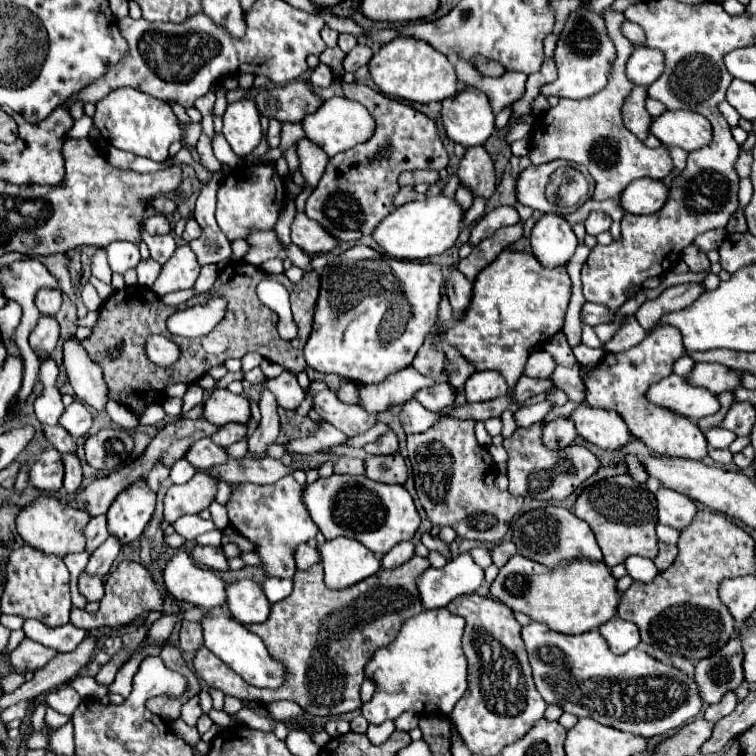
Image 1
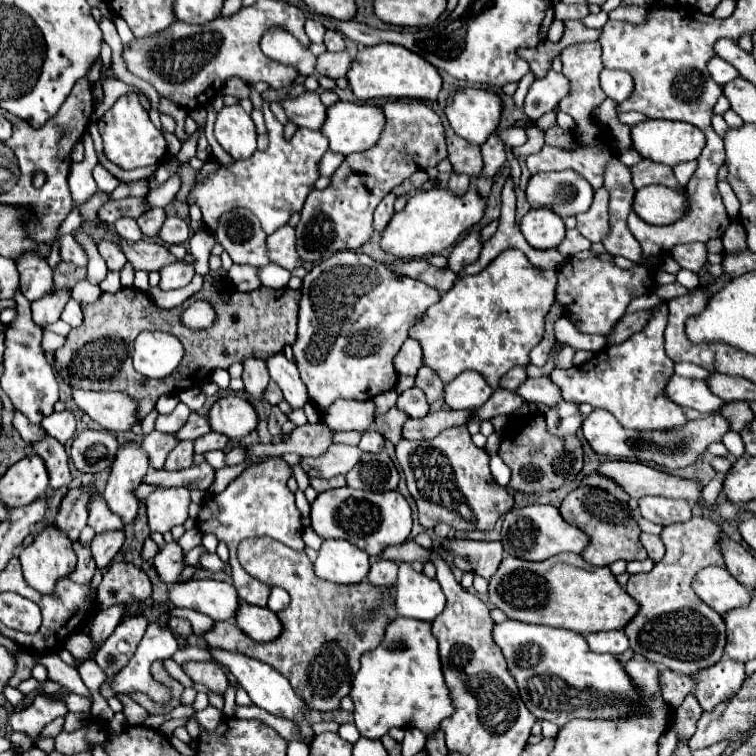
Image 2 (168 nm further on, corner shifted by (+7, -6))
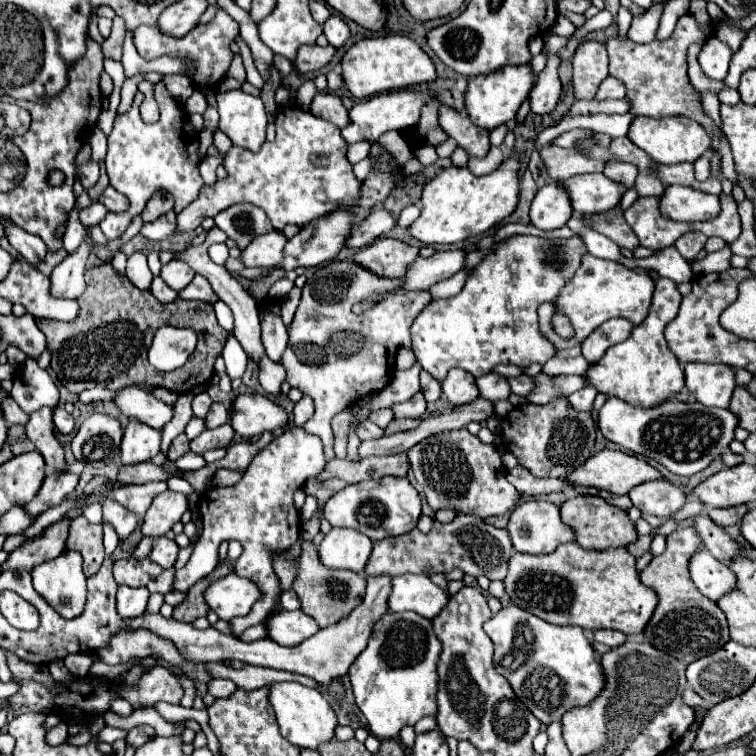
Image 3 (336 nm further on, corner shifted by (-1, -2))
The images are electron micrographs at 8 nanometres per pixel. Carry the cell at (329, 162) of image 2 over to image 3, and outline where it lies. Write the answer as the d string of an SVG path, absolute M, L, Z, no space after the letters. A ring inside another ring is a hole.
M360 141L360 143L348 147L348 155L346 155L346 157L348 157L348 161L354 165L354 163L362 161L364 157L368 157L368 151L370 151L370 143L368 143L368 141Z

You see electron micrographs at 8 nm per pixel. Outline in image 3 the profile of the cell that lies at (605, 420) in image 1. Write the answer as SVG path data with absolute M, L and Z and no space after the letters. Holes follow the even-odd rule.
M612 397L598 413L598 429L608 441L646 459L654 459L676 475L694 475L708 467L712 459L720 457L734 439L736 425L738 419L728 409L708 409L696 401L666 401L654 409L642 409Z

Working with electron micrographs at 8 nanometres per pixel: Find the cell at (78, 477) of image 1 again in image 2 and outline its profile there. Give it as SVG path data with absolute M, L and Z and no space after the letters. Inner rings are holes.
M46 435L40 441L32 443L32 449L38 457L42 457L42 461L46 465L52 489L60 489L72 481L70 469L68 469L68 455L66 455L62 443L58 443L54 437Z

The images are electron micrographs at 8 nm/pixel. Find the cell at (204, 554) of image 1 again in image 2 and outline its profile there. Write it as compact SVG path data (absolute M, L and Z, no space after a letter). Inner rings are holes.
M166 543L164 547L160 547L160 551L156 553L156 557L152 559L152 565L158 573L158 579L166 585L174 583L182 571L182 549L178 547L178 543Z

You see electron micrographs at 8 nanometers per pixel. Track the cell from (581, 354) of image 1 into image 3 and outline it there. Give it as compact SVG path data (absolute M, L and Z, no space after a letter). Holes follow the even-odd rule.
M516 235L502 243L492 255L488 255L480 265L474 267L470 277L466 279L464 289L448 299L436 299L432 305L420 311L414 319L412 331L412 351L416 353L420 365L432 373L438 381L444 381L450 367L460 367L474 377L490 373L496 365L520 365L528 367L532 363L546 363L556 355L556 345L548 341L538 329L536 309L540 303L554 301L564 283L572 277L574 269L580 265L580 257L586 253L584 243L578 237L572 239L544 239L530 235ZM550 257L562 257L562 265L554 267Z

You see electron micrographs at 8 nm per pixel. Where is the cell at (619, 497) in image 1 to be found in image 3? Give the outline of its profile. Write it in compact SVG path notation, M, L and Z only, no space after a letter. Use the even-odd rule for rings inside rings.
M576 495L574 499L568 499L560 507L560 515L566 525L570 525L576 531L576 543L584 549L612 549L612 547L628 547L638 539L636 527L630 521L628 513L620 507L608 505L602 497L594 495Z

